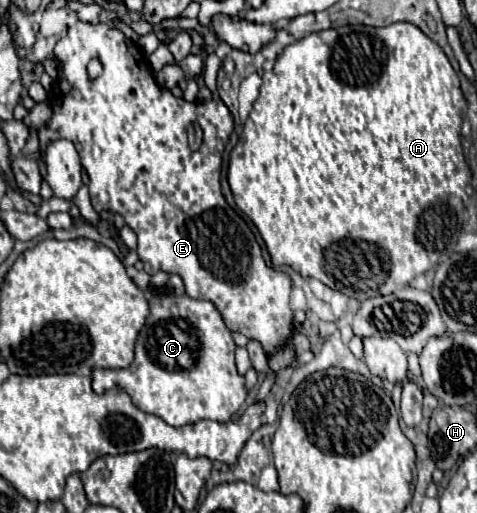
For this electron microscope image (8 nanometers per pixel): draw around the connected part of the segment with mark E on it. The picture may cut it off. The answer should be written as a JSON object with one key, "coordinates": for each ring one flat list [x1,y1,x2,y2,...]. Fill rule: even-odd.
{"coordinates":[[77,21,73,27,69,27,69,33,57,41,55,57,59,59,61,67,59,85,67,85,67,91,59,97,55,113,47,125,37,129,41,157,45,157,47,145,51,141,73,141,89,176,93,209,115,211,125,219,139,239,137,253,149,275,155,275,157,271,177,273,185,281,187,295,215,303,227,327,231,331,243,333,249,339,257,339,267,355,285,345,285,341,289,343,293,333,293,311,289,307,291,279,287,273,273,271,265,265,255,235,231,207,227,215,227,201,223,199,220,179,223,149,233,133,233,115,225,103,219,97,207,103,187,103,185,99,173,97,171,91,163,91,155,83,143,52,111,25,89,25],[93,57,101,61,103,75,91,81,85,67],[193,121,199,124,204,134,203,144,197,151,191,151,187,143,187,125]]}

